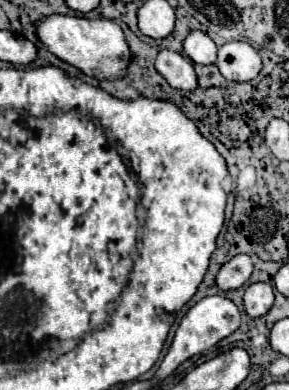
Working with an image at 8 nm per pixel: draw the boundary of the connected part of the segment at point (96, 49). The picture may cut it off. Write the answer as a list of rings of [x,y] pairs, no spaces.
[[[44,16],[36,24],[38,40],[60,60],[68,62],[70,66],[82,70],[86,76],[94,76],[98,80],[104,78],[120,78],[130,64],[130,48],[126,44],[122,28],[104,18],[82,18],[82,16]]]

